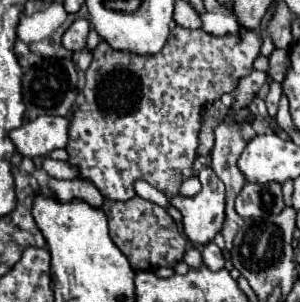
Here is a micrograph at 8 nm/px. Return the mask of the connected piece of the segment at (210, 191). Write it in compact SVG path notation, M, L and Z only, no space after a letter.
M210 165L198 173L198 179L202 183L202 191L198 195L172 197L170 203L184 215L184 235L188 241L212 241L226 219L224 183L214 175L214 171L210 171Z

